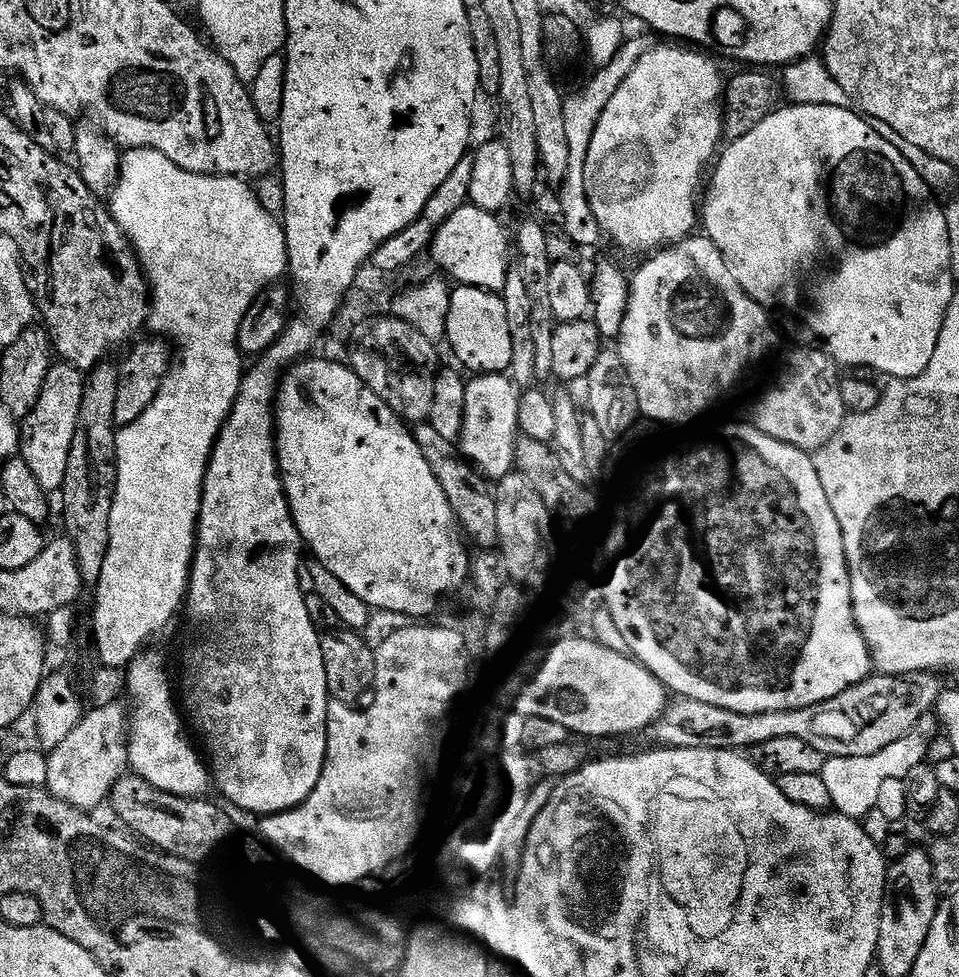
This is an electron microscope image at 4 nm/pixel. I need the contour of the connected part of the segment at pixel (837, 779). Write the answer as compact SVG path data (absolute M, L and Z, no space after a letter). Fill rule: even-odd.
M929 714L921 718L918 726L900 738L886 750L878 750L878 754L870 754L866 758L834 758L827 757L824 761L823 778L830 789L832 808L839 815L849 816L851 820L860 820L870 814L878 806L878 794L882 794L882 786L891 780L907 781L914 766L928 760L928 751L932 740L938 735L938 721L935 715Z

